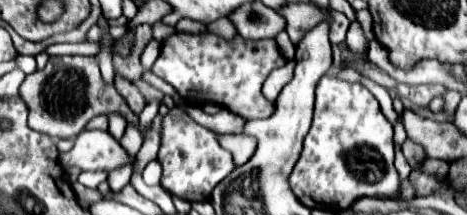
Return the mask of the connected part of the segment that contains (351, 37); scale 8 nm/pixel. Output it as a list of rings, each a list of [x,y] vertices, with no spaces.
[[[353,22],[349,26],[349,32],[347,32],[347,46],[353,50],[353,52],[363,52],[365,50],[365,36],[363,36],[363,30],[359,26],[359,22]]]

